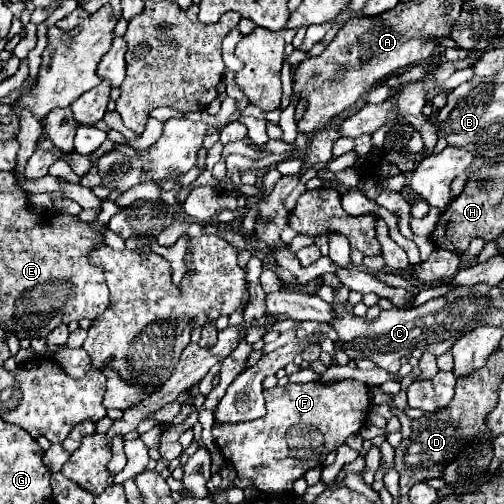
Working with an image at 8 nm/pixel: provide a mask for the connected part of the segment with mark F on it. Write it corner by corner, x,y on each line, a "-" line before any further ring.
346,379
346,381
338,381
334,385
324,385
324,383
290,383
286,387
274,387
274,389
264,389
263,391
265,405
268,407
266,415
262,419
256,419
256,421
244,421
244,423
236,423
236,425
214,425
214,441
216,445
220,447
220,451
224,451
224,455
228,455
228,461
234,465
238,477
246,477
246,479
254,479
254,487
260,489
260,491
266,491
266,493
278,493
292,491
292,483
302,477
308,469
314,469
314,467
320,467
326,459
326,455
330,451
334,451
338,445
342,445
346,441
348,435
352,433
358,433
362,429
362,425
366,423
366,415
368,415
368,409
370,409
370,395
368,395
368,385
366,383
360,383
356,379

